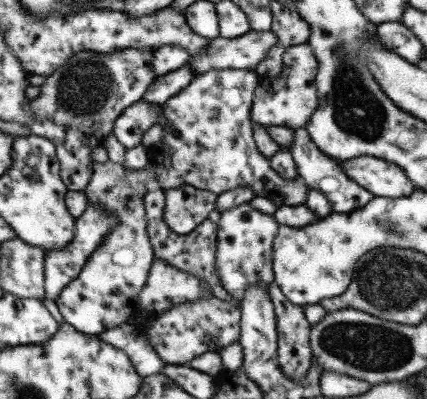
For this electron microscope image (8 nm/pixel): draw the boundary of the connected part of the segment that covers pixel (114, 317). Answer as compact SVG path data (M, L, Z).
M110 160L91 162L91 168L90 179L83 189L87 203L95 201L99 207L111 211L115 226L86 258L80 273L60 290L54 303L64 322L84 335L98 338L100 333L124 324L129 315L140 311L137 297L154 254L146 233L143 199L125 182L125 168Z

